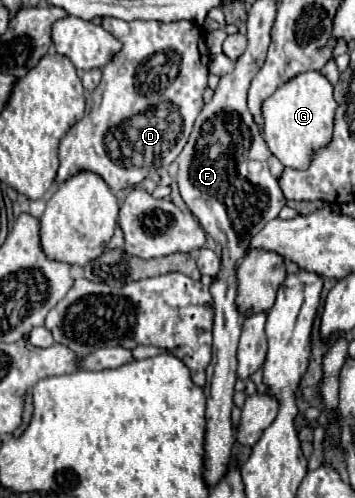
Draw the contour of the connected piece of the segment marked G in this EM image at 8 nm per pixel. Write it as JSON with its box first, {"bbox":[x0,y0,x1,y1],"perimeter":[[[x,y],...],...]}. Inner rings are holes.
{"bbox":[261,72,337,170],"perimeter":[[[301,72],[289,82],[281,84],[261,106],[265,120],[263,134],[271,154],[283,166],[297,170],[307,168],[313,150],[325,146],[331,140],[335,110],[337,102],[333,98],[333,86],[321,72]]]}

